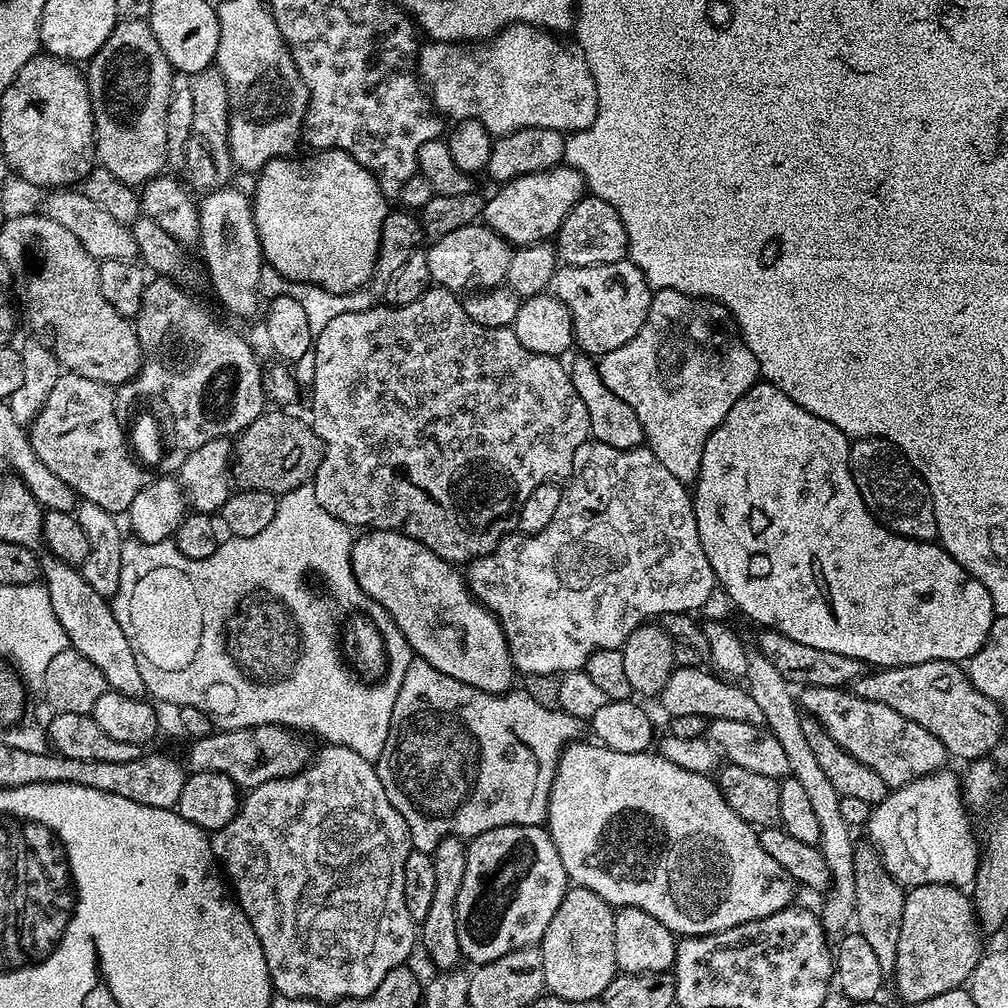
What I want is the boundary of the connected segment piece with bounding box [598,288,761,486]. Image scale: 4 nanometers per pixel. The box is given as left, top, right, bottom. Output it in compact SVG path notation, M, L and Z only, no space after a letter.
M661 288L653 295L652 305L642 330L638 330L638 334L634 334L634 338L630 338L626 346L618 346L618 350L610 350L599 357L598 367L602 382L606 382L606 386L610 386L610 390L618 394L618 398L622 398L622 402L626 402L626 406L630 406L634 414L638 414L638 422L642 422L644 431L644 444L652 451L654 458L658 458L658 462L662 462L662 466L666 466L666 470L670 470L670 474L674 474L674 478L678 478L686 486L695 481L698 470L702 466L702 450L706 438L710 438L710 434L714 434L714 430L724 421L726 414L730 414L730 406L734 406L734 402L738 402L738 398L742 398L742 394L746 394L746 390L750 390L761 379L760 367L751 350L738 342L734 332L722 330L722 313L712 309L706 300L687 296L669 288Z

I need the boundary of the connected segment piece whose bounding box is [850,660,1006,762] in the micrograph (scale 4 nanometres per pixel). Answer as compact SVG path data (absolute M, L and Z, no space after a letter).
M951 660L868 670L851 684L850 691L858 698L890 706L890 710L902 714L902 718L910 718L910 722L918 722L922 730L930 730L946 746L949 757L957 756L963 762L985 759L1004 736L1004 711L974 687L967 671Z

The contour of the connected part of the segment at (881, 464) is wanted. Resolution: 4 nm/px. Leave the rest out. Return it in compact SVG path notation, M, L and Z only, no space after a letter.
M879 436L851 441L848 469L852 471L858 494L862 494L862 502L866 502L870 514L874 514L877 522L894 534L911 540L935 541L938 522L934 518L934 502L926 482L909 464L907 455L892 454L885 444Z

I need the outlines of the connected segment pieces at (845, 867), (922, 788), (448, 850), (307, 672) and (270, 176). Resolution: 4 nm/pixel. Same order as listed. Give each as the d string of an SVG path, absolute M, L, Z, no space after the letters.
M759 652L751 653L747 660L747 674L744 682L751 697L754 698L754 702L761 707L765 727L768 727L781 743L782 750L789 759L790 774L793 779L802 784L802 788L810 800L810 806L813 807L814 814L818 817L820 834L818 847L830 870L830 891L827 893L829 896L825 898L824 909L819 909L818 915L825 932L829 934L843 933L853 923L855 917L854 854L856 846L850 836L851 827L845 824L844 818L841 816L839 806L841 796L834 790L830 778L819 769L815 755L812 753L810 745L807 744L806 736L802 731L802 714L793 689L785 677L775 669L774 664Z
M948 771L932 772L904 788L889 791L888 797L871 809L866 825L867 839L878 851L886 870L905 889L917 888L923 884L952 884L955 888L967 889L976 883L976 867L980 865L982 848L978 840L976 844L972 820L964 809L966 796L962 791L961 777Z
M445 836L442 842L438 842L435 853L432 856L434 862L434 899L430 901L430 911L418 928L418 940L428 951L428 956L432 959L432 964L436 970L452 970L457 967L456 963L461 963L462 957L458 946L458 918L456 917L456 903L458 902L458 890L462 890L462 877L466 875L466 854L468 849L465 841L459 836Z
M311 482L283 493L276 501L276 513L270 521L270 526L266 526L266 530L254 534L254 538L243 540L240 547L244 548L221 546L214 554L210 554L210 558L195 560L186 558L186 554L182 554L182 550L178 550L171 539L149 544L135 538L125 539L122 546L122 578L118 578L118 590L110 598L110 603L114 618L118 618L118 626L122 626L122 634L126 634L126 642L130 642L130 650L134 650L134 662L138 662L138 674L142 674L142 682L147 695L149 697L157 696L158 699L165 700L168 704L176 704L175 706L180 708L197 707L198 710L204 711L206 715L210 716L215 727L220 730L277 724L301 734L313 732L314 735L321 736L329 745L340 744L344 748L354 750L354 754L362 754L362 758L374 762L382 754L382 750L386 746L386 738L390 734L390 718L394 710L394 702L398 702L398 690L402 690L402 678L406 678L406 670L410 670L410 662L414 658L412 647L410 642L406 642L402 630L398 630L394 618L390 618L390 614L385 608L377 607L374 623L384 640L386 675L375 682L365 682L351 667L346 666L341 645L338 643L338 624L336 628L336 620L332 617L331 606L322 597L312 592L307 578L304 577L307 572L321 572L324 575L324 584L334 599L361 599L360 587L352 573L353 539L353 529L349 525L343 524L338 518L334 518L334 514L327 512L322 506L322 502L318 502L318 494L314 494L314 486Z
M326 148L308 155L312 156L304 156L301 160L271 160L255 177L250 199L264 263L282 274L285 280L325 288L328 292L352 292L363 284L365 287L376 271L380 235L390 211L390 200L378 186L374 174L350 154Z

